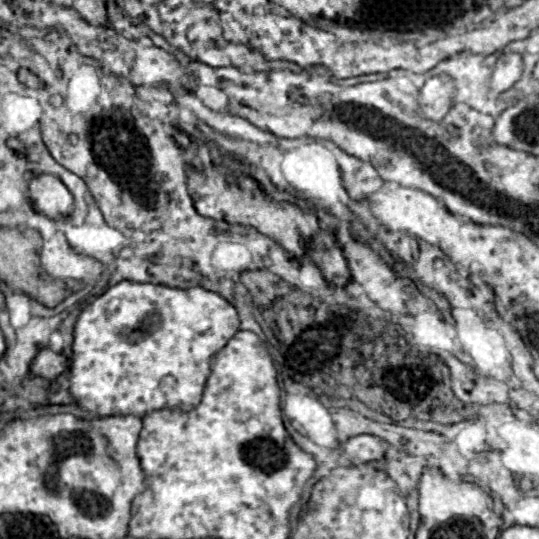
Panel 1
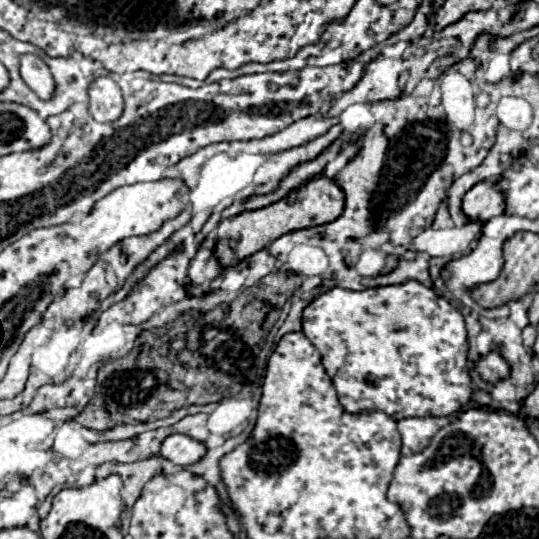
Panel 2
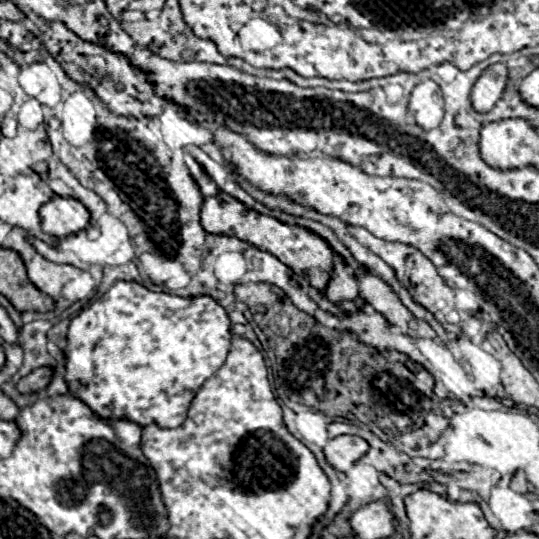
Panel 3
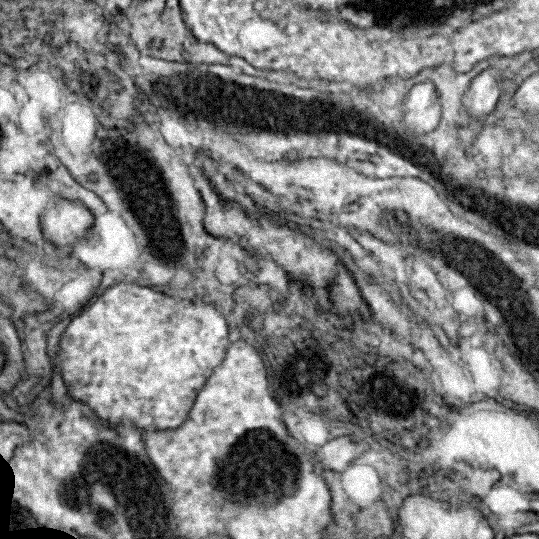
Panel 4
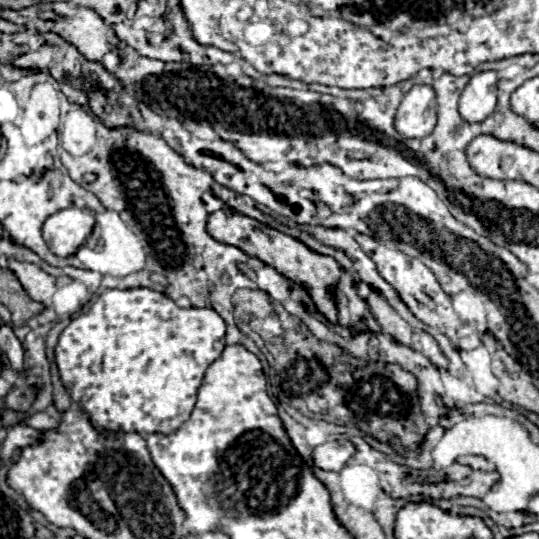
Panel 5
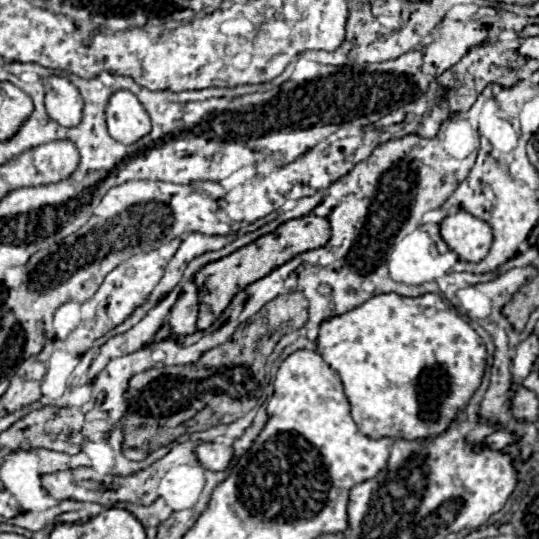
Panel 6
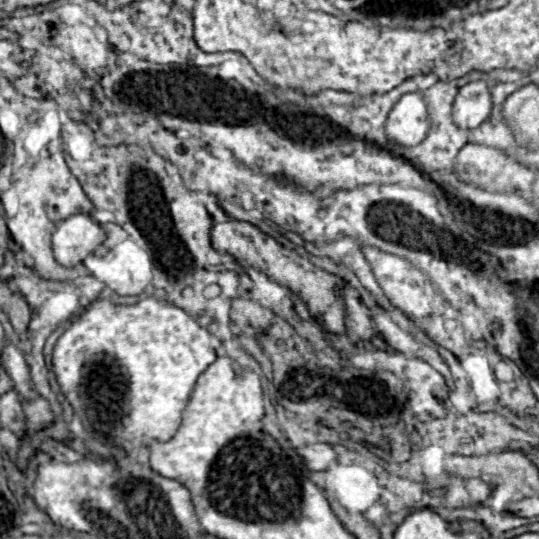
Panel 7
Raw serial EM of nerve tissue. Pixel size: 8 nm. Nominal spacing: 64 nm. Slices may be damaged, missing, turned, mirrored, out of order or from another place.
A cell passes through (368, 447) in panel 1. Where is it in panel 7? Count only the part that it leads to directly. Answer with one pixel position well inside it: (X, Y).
(317, 456)

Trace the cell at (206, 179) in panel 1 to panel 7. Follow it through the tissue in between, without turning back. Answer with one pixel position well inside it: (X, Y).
(324, 293)

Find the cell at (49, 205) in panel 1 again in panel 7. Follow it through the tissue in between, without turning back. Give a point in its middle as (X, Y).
(79, 237)

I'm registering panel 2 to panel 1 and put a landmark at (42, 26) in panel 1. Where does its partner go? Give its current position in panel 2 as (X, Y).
(496, 26)

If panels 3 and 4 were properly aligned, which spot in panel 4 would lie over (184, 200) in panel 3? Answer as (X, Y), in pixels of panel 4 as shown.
(184, 200)

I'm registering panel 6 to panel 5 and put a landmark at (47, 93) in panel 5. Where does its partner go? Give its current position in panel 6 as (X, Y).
(491, 93)

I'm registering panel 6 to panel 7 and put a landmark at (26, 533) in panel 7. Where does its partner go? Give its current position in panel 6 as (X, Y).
(512, 533)

